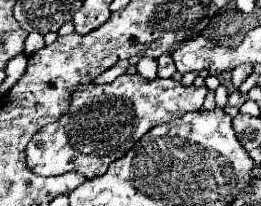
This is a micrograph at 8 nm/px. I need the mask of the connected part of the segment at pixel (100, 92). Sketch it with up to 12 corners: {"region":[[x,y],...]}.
{"region":[[123,74],[73,92],[27,144],[39,176],[95,178],[207,88]]}

